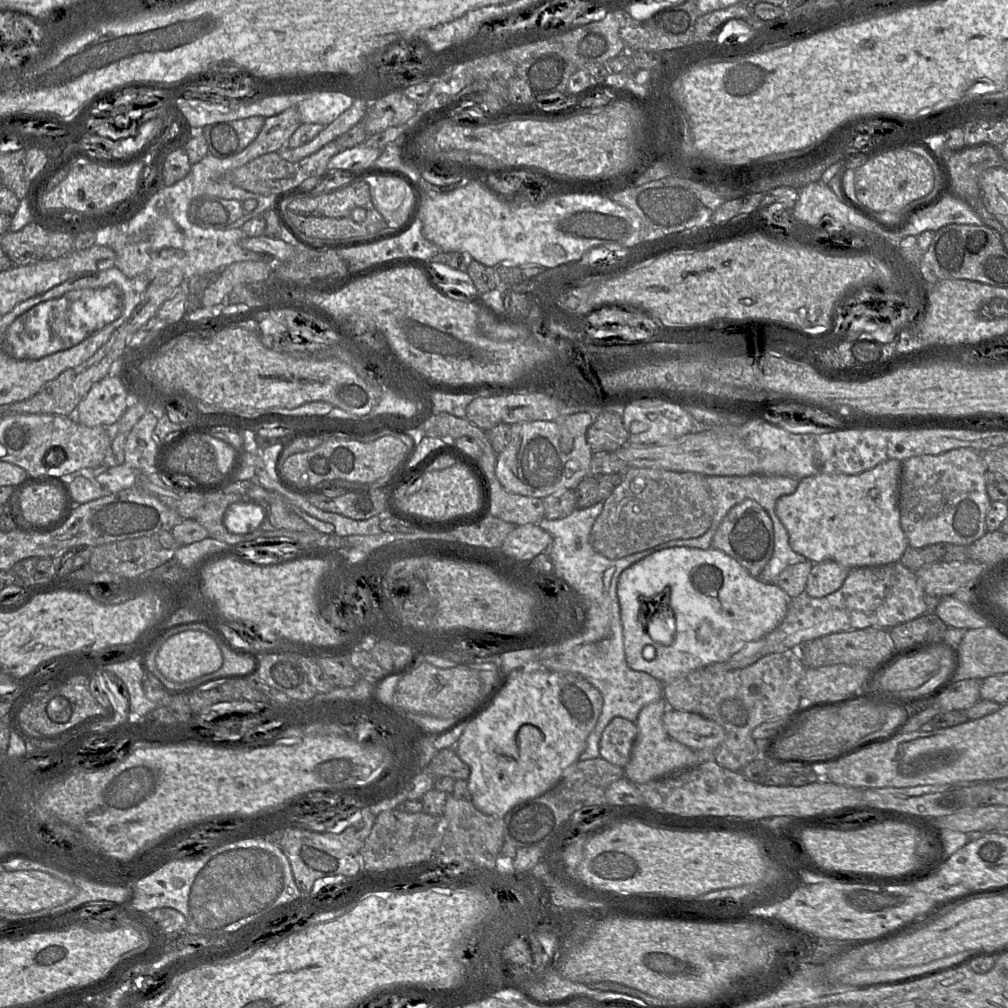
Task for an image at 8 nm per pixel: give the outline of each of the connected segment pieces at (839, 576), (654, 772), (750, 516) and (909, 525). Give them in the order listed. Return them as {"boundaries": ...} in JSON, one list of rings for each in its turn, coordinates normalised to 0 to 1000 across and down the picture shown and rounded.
{"boundaries":[[[[826,557],[807,559],[799,588],[808,593],[825,589],[836,580],[844,565]]],[[[657,692],[638,701],[633,709],[631,734],[626,745],[625,754],[619,761],[619,770],[630,778],[660,772],[695,758],[693,757],[691,745],[674,737],[662,727],[658,718],[658,709],[662,703],[663,697]]],[[[739,496],[728,502],[717,514],[705,544],[712,545],[737,562],[746,571],[752,572],[765,554],[768,545],[768,526],[761,507],[748,496]]],[[[960,444],[895,457],[892,508],[901,542],[914,544],[930,539],[961,542],[973,534],[978,529],[977,515],[984,498],[978,486],[978,468],[973,449]]]]}

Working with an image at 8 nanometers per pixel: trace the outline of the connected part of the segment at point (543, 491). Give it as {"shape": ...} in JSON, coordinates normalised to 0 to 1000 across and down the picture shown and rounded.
{"shape":[[[574,409],[563,412],[560,418],[569,437],[569,443],[565,449],[557,447],[556,422],[551,418],[525,418],[507,421],[507,435],[503,442],[493,450],[491,462],[492,472],[504,488],[539,495],[551,488],[563,485],[569,487],[575,477],[583,472],[588,448],[581,437],[581,429],[588,420],[588,414],[582,409]]]}

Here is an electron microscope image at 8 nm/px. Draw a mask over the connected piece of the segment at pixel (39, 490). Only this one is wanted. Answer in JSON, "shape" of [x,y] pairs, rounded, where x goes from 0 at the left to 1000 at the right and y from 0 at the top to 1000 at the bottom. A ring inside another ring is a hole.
{"shape":[[[34,480],[22,487],[19,502],[23,516],[28,522],[47,525],[62,511],[63,496],[57,483]]]}

